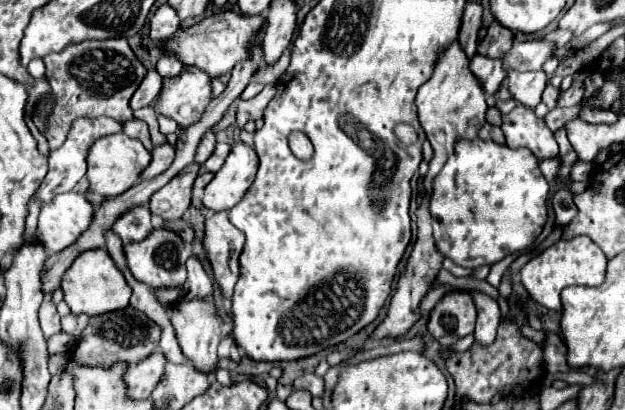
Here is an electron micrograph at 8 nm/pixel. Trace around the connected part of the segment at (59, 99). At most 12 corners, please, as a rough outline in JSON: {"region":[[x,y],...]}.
{"region":[[127,39],[43,61],[51,149],[79,117],[133,119],[147,69]]}

